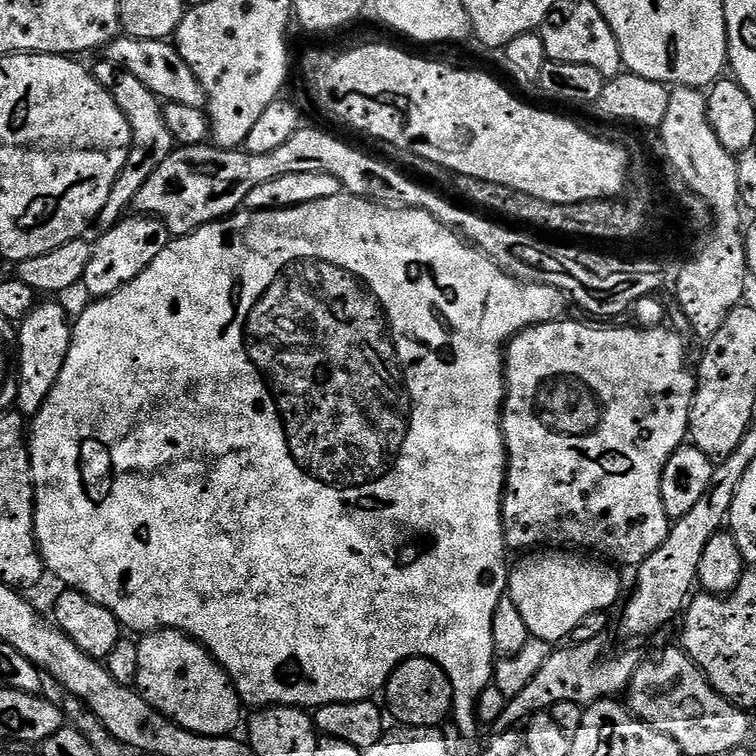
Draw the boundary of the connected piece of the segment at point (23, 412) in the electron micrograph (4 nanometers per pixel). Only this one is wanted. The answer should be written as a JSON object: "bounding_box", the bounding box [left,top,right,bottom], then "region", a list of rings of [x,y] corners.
{"bounding_box":[16,303,73,418],"region":[[[37,303],[25,320],[19,321],[18,339],[20,342],[20,385],[16,408],[21,416],[31,418],[42,410],[50,390],[62,374],[62,366],[72,345],[73,321],[68,320],[68,312],[60,304]]]}

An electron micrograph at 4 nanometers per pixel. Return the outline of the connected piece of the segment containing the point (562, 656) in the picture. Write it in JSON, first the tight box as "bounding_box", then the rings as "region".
{"bounding_box":[495,642,638,732],"region":[[[593,642],[557,647],[552,656],[546,658],[546,666],[542,666],[542,670],[534,674],[534,679],[517,696],[511,697],[505,703],[502,714],[496,719],[495,731],[510,732],[519,729],[537,712],[548,712],[558,706],[558,702],[574,702],[587,706],[627,693],[628,684],[638,667],[638,659],[636,660],[634,653],[624,652],[621,656],[612,656],[607,660],[604,656],[600,657],[600,646],[599,643]]]}

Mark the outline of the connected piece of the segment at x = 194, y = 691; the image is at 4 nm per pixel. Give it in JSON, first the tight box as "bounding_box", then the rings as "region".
{"bounding_box":[135,628,242,736],"region":[[[162,628],[158,632],[147,633],[139,641],[138,678],[135,687],[151,708],[155,708],[186,730],[203,736],[227,736],[235,733],[236,723],[240,720],[240,708],[242,709],[242,701],[236,694],[236,687],[224,668],[202,647],[200,641],[193,640],[185,632]]]}

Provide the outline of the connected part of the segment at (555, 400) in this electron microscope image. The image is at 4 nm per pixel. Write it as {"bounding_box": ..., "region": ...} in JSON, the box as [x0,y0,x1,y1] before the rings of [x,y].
{"bounding_box":[500,318,697,566],"region":[[[561,318],[550,324],[533,324],[513,338],[506,348],[506,395],[500,417],[504,432],[504,449],[508,451],[508,475],[504,481],[504,543],[509,549],[524,550],[583,550],[608,562],[639,566],[662,542],[666,542],[670,521],[662,506],[662,470],[666,462],[685,443],[692,396],[696,392],[697,377],[688,369],[684,340],[668,326],[646,328],[591,328],[576,320]]]}

